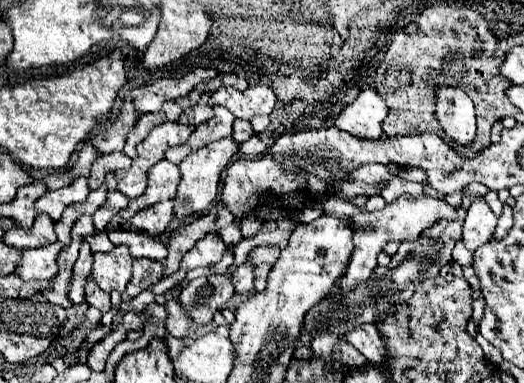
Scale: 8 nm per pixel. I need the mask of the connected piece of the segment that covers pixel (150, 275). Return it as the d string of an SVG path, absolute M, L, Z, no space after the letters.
M135 259L133 261L133 277L127 285L127 293L131 297L145 291L149 285L157 283L163 277L163 265L151 259Z

